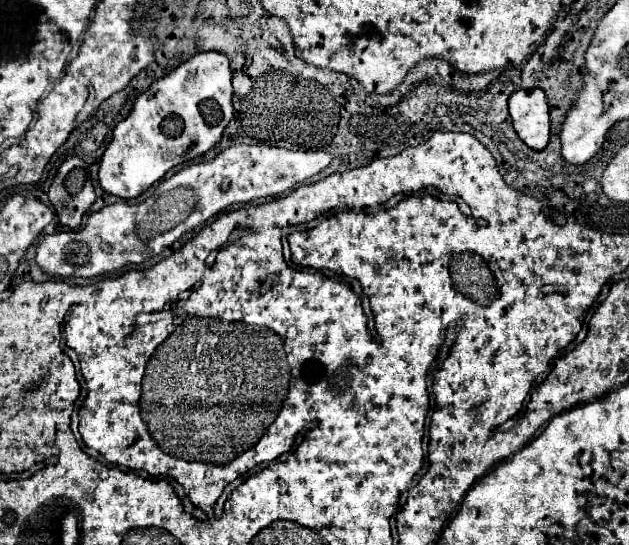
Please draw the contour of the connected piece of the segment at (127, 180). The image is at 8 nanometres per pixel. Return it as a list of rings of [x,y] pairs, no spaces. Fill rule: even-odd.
[[[200,52],[190,60],[182,62],[168,76],[156,80],[146,92],[136,98],[136,104],[126,120],[122,120],[112,136],[112,142],[104,150],[100,160],[98,180],[104,192],[118,198],[136,198],[146,192],[154,182],[162,180],[168,170],[190,162],[198,156],[210,152],[222,138],[224,128],[232,120],[232,68],[224,54],[220,52]]]

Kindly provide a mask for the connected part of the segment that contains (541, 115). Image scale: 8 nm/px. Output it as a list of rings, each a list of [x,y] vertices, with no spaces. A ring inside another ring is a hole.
[[[518,90],[508,100],[514,130],[532,150],[544,150],[550,138],[550,104],[544,90]]]

